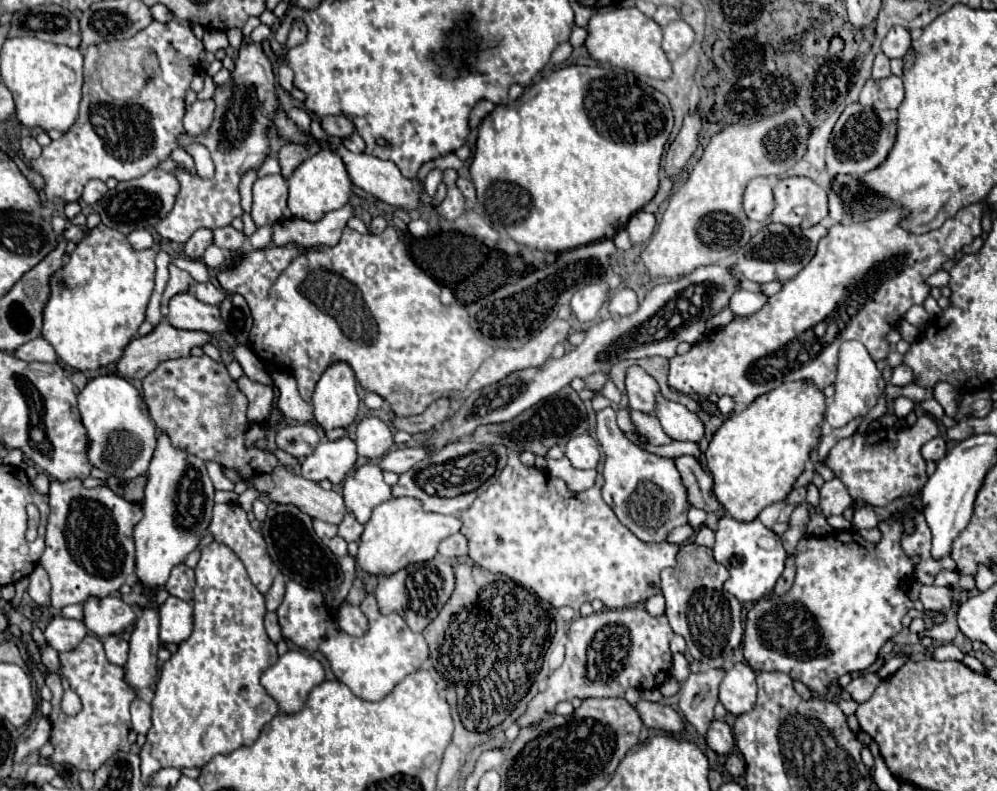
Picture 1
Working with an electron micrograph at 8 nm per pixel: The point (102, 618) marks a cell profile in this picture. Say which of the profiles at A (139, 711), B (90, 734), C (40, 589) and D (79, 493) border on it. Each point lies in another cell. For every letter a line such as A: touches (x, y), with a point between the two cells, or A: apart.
A: apart
B: touches (95, 635)
C: apart
D: touches (96, 596)

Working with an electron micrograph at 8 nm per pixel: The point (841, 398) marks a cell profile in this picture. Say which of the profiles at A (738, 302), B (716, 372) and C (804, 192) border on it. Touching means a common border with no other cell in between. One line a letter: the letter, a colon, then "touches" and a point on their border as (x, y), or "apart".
A: apart
B: touches (862, 345)
C: apart

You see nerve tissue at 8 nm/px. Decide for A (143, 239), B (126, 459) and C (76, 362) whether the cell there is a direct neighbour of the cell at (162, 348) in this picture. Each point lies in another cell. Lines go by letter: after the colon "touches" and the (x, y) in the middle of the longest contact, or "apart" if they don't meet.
A: apart
B: touches (122, 376)
C: touches (124, 347)

